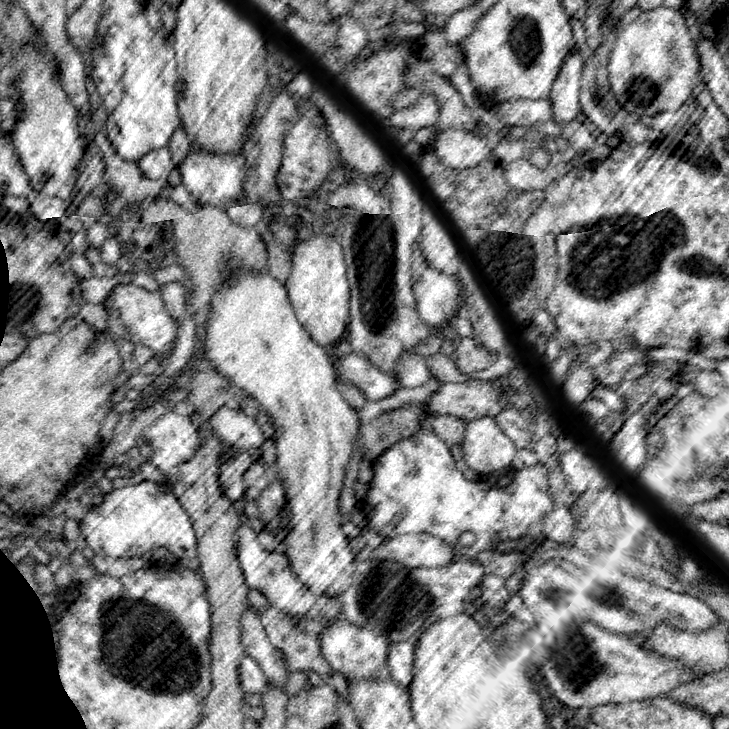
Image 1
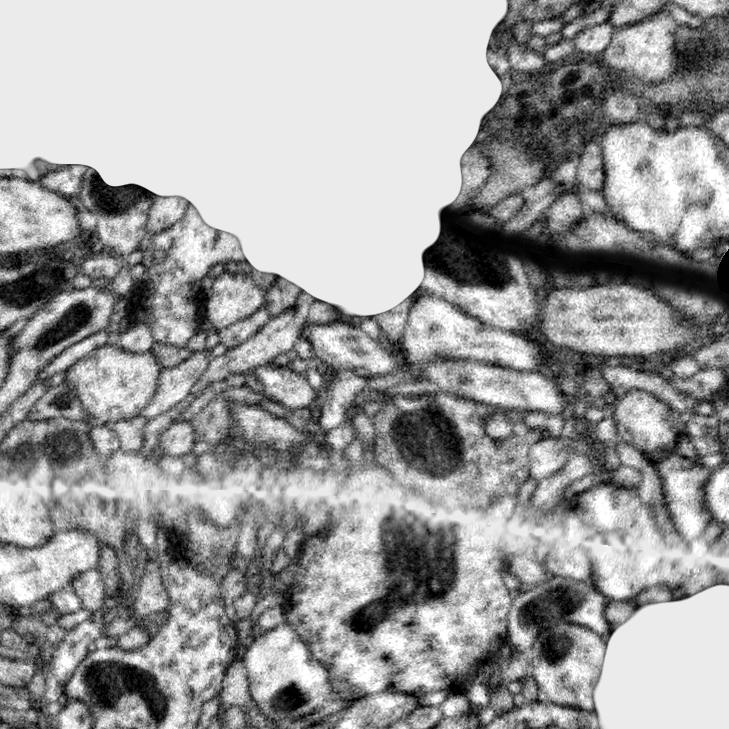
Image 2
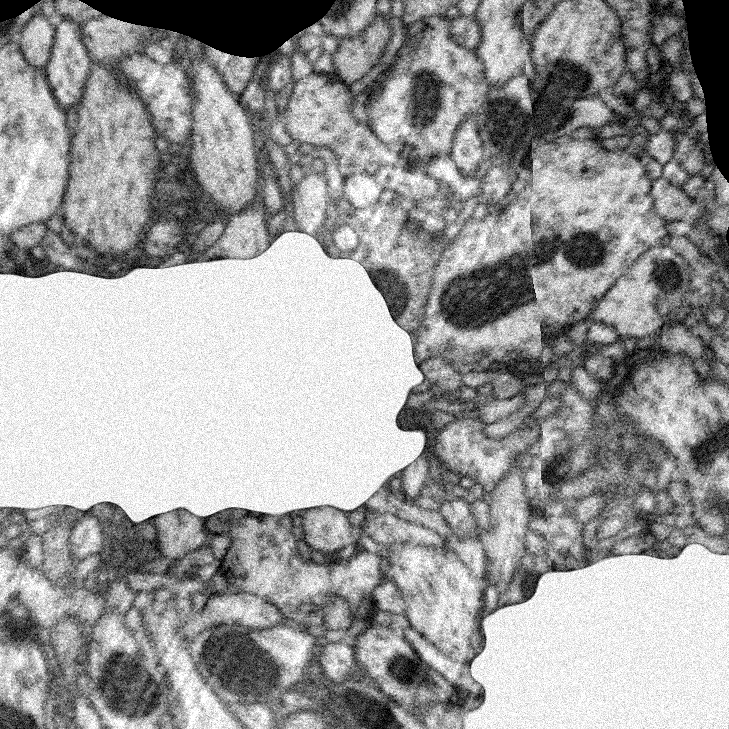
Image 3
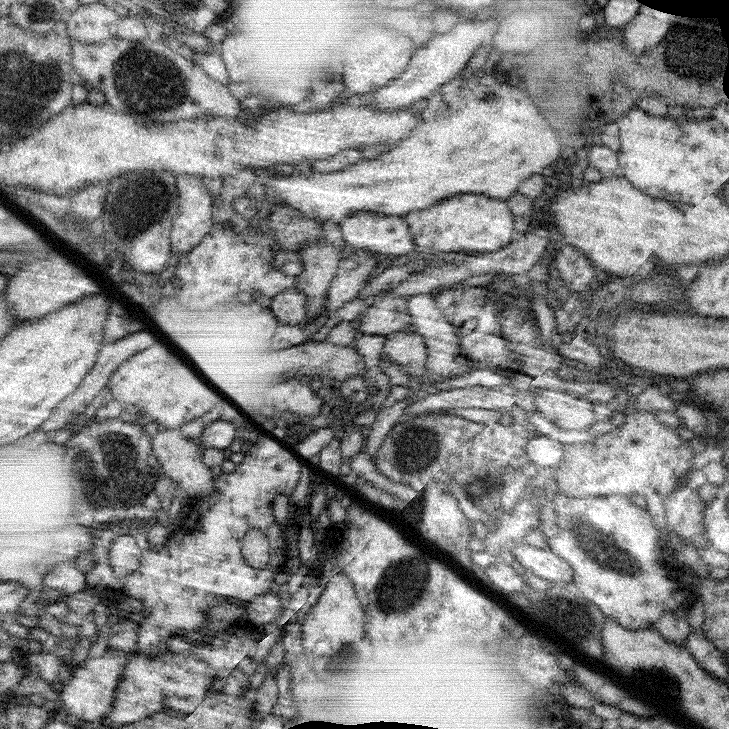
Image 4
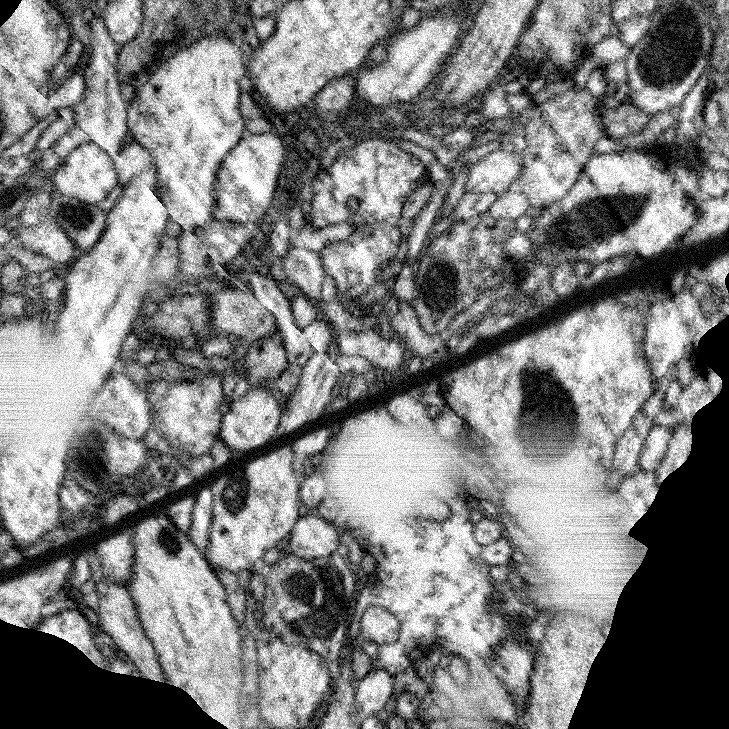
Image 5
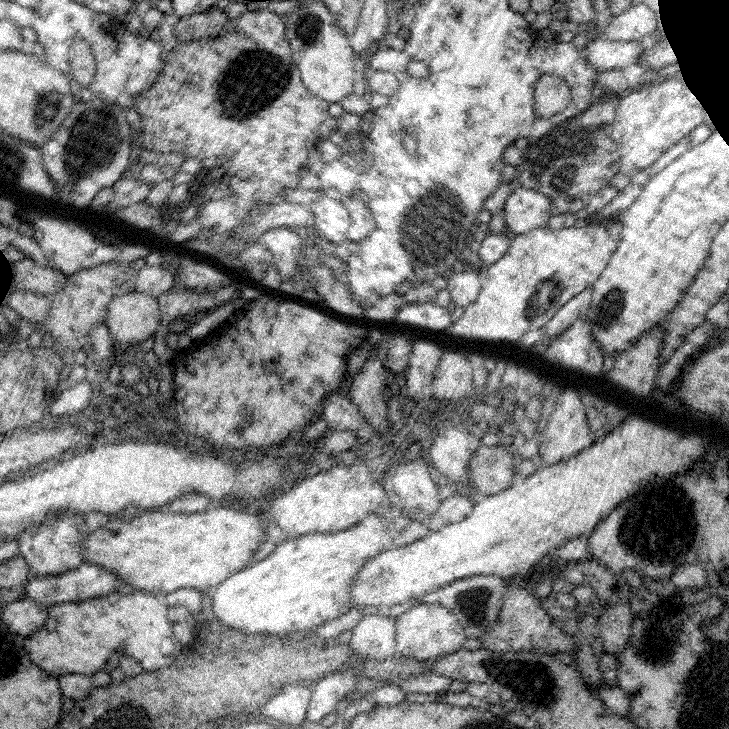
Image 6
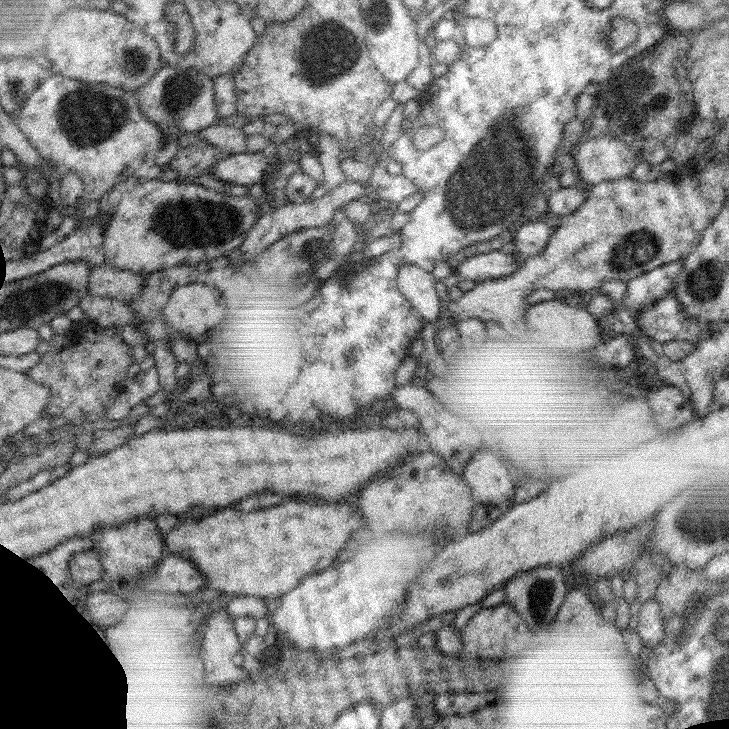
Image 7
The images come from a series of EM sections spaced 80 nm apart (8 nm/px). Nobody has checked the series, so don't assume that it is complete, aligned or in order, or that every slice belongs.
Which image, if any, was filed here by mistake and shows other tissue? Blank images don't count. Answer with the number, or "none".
none

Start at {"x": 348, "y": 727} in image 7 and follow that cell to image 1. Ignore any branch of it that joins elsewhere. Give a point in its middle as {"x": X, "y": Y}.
{"x": 144, "y": 311}

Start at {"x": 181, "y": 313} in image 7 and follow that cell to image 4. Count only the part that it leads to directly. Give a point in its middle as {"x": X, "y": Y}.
{"x": 566, "y": 410}

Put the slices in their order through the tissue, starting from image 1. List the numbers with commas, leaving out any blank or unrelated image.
1, 2, 3, 4, 5, 6, 7

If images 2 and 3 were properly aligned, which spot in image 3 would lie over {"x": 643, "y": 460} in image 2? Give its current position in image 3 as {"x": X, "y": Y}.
{"x": 346, "y": 96}

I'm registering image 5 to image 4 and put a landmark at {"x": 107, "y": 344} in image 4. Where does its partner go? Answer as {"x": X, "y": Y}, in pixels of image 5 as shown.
{"x": 194, "y": 547}

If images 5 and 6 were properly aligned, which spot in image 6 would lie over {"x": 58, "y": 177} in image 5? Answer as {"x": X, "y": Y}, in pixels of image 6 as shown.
{"x": 455, "y": 649}

